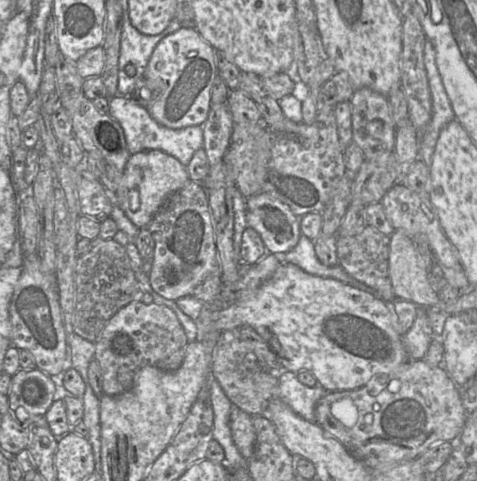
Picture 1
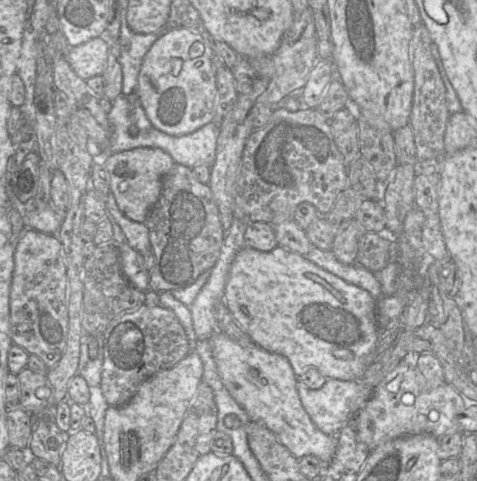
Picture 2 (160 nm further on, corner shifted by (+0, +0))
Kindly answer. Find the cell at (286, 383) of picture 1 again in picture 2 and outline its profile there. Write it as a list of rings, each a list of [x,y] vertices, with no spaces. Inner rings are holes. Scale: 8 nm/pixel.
[[[298,378],[296,388],[301,404],[313,424],[323,433],[337,437],[342,428],[364,406],[376,387],[366,387],[365,383],[357,381],[327,378],[321,388],[310,389]]]

